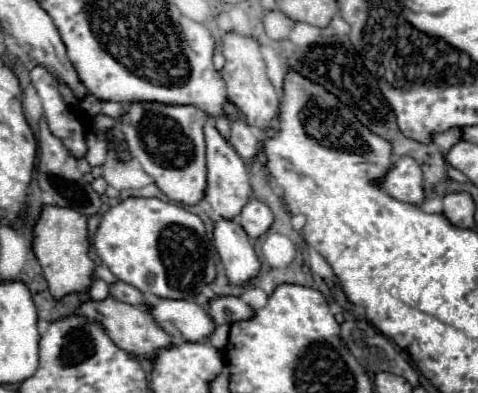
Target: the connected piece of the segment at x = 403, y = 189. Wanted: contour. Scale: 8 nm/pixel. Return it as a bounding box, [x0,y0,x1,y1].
[377,157,425,205]

